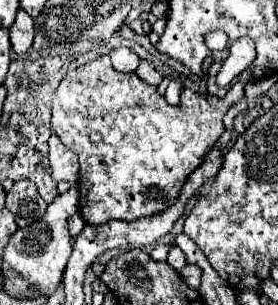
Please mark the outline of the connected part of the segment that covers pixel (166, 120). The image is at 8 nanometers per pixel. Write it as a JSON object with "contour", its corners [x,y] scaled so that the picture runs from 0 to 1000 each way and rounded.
{"contour":[[[367,180],[281,226],[259,226],[209,279],[194,318],[187,318],[187,423],[194,436],[216,449],[216,462],[281,508],[288,521],[288,705],[295,718],[317,731],[317,738],[374,738],[403,718],[432,718],[432,725],[489,725],[504,711],[540,711],[554,698],[576,698],[590,685],[604,685],[612,672],[633,666],[640,639],[647,639],[647,620],[662,607],[662,593],[676,587],[676,574],[727,534],[741,495],[784,462],[784,449],[806,436],[806,377],[813,377],[820,351],[799,338],[799,325],[784,318],[719,318],[705,298],[691,292],[662,292],[662,311],[655,311],[655,351],[612,351],[597,338],[590,318],[576,318],[561,305],[561,285],[547,279],[525,279],[489,239],[424,239],[403,207],[396,207],[396,187],[388,180]]]}

